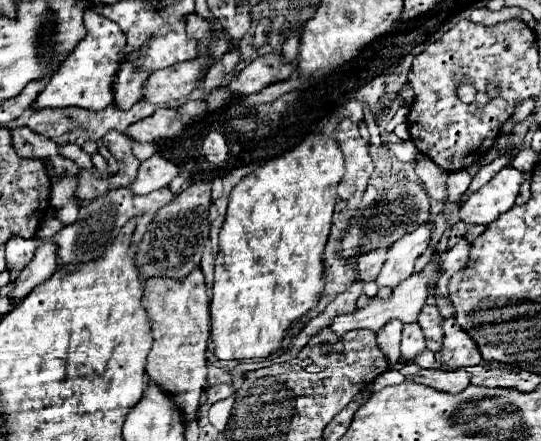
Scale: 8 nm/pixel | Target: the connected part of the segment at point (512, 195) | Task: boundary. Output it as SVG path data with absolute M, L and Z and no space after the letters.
M505 166L497 172L487 186L481 186L469 200L459 208L459 220L465 224L483 224L495 222L503 212L507 212L519 194L519 186L525 182L523 172L513 166Z

